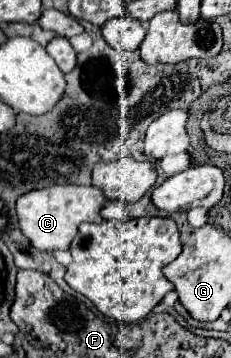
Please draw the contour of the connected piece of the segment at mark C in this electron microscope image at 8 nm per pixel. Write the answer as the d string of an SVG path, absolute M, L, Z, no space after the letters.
M55 184L41 190L31 190L17 200L19 230L29 240L33 248L41 252L67 250L75 238L77 226L83 222L101 222L101 206L105 196L95 186L75 186L75 184Z

